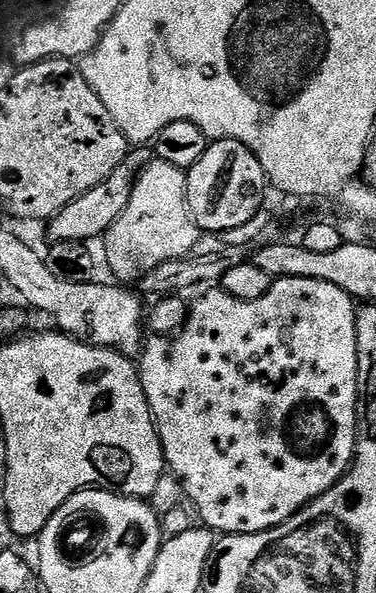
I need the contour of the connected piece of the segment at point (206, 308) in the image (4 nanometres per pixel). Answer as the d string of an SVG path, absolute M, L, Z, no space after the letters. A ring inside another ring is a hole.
M305 277L276 279L265 297L257 297L257 301L241 301L222 289L207 289L203 292L204 295L195 304L190 304L186 320L174 336L176 339L172 341L168 351L165 340L146 340L137 359L139 380L149 401L151 416L155 418L166 466L179 478L183 494L189 503L191 499L192 505L199 510L199 515L203 518L200 519L202 526L223 535L256 535L270 527L281 525L317 496L325 494L333 485L337 485L339 478L355 461L355 436L359 434L359 358L355 320L357 303L337 285L329 285L329 281Z

